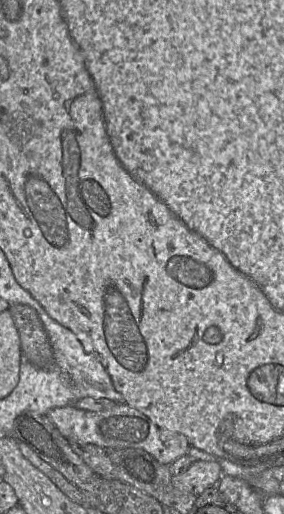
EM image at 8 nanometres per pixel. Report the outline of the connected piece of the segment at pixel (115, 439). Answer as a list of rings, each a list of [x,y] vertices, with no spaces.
[[[117,403],[112,409],[102,412],[85,411],[74,405],[50,410],[48,418],[68,441],[89,443],[103,449],[139,448],[152,455],[161,464],[171,465],[187,455],[191,447],[183,434],[160,429],[146,415],[126,403]]]

